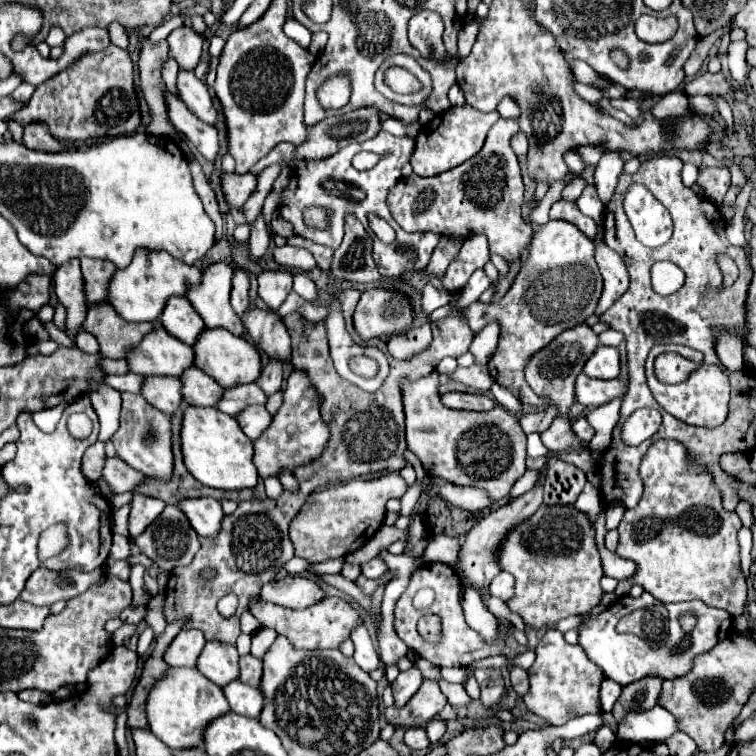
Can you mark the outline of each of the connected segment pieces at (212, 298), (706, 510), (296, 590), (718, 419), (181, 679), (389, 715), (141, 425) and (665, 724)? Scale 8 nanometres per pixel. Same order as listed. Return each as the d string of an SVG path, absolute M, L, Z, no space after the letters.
M214 262L202 266L200 272L200 282L188 286L186 298L208 328L228 328L234 336L240 336L244 326L230 306L232 266L226 262Z
M676 440L654 442L642 458L639 472L644 483L644 494L636 508L624 512L624 518L618 526L620 544L616 548L616 554L620 558L632 560L636 564L636 572L632 578L618 582L614 594L618 598L626 596L630 588L638 584L660 602L704 600L710 606L726 610L734 618L744 614L748 590L744 574L740 570L740 546L736 536L742 522L734 512L722 508L720 494L714 488L710 474L700 468L688 466L686 448Z
M290 574L282 580L272 580L264 584L260 596L268 602L274 602L292 610L308 608L320 602L322 598L326 598L324 590L314 580L304 576L290 576Z
M659 344L654 346L645 363L645 373L647 383L652 392L652 396L656 398L656 402L672 416L684 420L686 424L694 424L694 426L718 426L722 424L722 420L726 418L728 412L728 398L730 398L730 384L728 384L728 376L722 372L720 366L708 366L703 363L700 368L697 368L689 378L679 384L665 384L658 382L654 376L654 361L660 353L675 352L685 358L691 359L696 364L703 361L702 353L695 351L687 346L678 344Z
M170 668L166 676L156 680L146 700L150 732L158 740L162 740L168 748L184 748L190 744L200 744L204 726L210 720L218 718L220 714L226 714L228 710L230 708L222 688L218 688L214 682L202 676L196 668Z
M424 680L418 692L412 696L412 700L404 708L390 706L384 710L384 718L392 726L424 728L444 706L446 706L446 700L438 688L438 682Z
M122 392L122 416L120 416L120 428L110 438L116 454L128 462L132 468L146 476L154 478L170 478L172 474L172 442L170 442L170 418L156 410L154 406L146 404L140 394Z
M654 706L646 712L630 710L620 720L616 738L620 744L640 744L640 742L666 740L676 730L678 728L676 728L674 716L662 706Z

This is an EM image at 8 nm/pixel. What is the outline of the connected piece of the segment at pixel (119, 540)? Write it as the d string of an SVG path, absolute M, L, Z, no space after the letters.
M113 533L109 558L125 560L129 555L130 547L127 537Z

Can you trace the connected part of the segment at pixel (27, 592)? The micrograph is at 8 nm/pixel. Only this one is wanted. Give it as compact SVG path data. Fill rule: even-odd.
M40 566L28 578L20 598L34 606L50 606L58 600L70 600L86 592L86 588L90 588L90 584L94 584L100 576L102 576L102 570L82 572L82 570L66 568L60 572L52 572Z

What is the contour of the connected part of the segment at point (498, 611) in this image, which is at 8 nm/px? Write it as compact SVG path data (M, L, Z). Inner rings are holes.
M491 596L487 601L487 607L488 610L492 612L496 618L506 618L513 622L517 629L525 632L522 618L520 618L520 616L517 614L512 613L505 602L499 598Z

